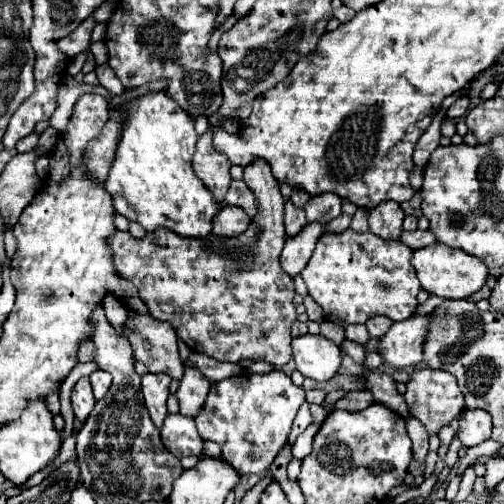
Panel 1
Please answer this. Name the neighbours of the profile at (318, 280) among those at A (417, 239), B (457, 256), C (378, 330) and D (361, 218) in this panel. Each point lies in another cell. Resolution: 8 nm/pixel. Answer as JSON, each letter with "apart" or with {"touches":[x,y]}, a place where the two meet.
{"A":{"touches":[406,244]},"B":{"touches":[414,270]},"C":{"touches":[379,315]},"D":{"touches":[358,231]}}

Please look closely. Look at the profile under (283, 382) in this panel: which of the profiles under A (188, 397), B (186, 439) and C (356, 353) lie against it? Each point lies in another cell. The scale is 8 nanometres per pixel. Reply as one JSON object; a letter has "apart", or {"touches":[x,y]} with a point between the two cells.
{"A":{"touches":[205,402]},"B":{"touches":[197,430]},"C":"apart"}

